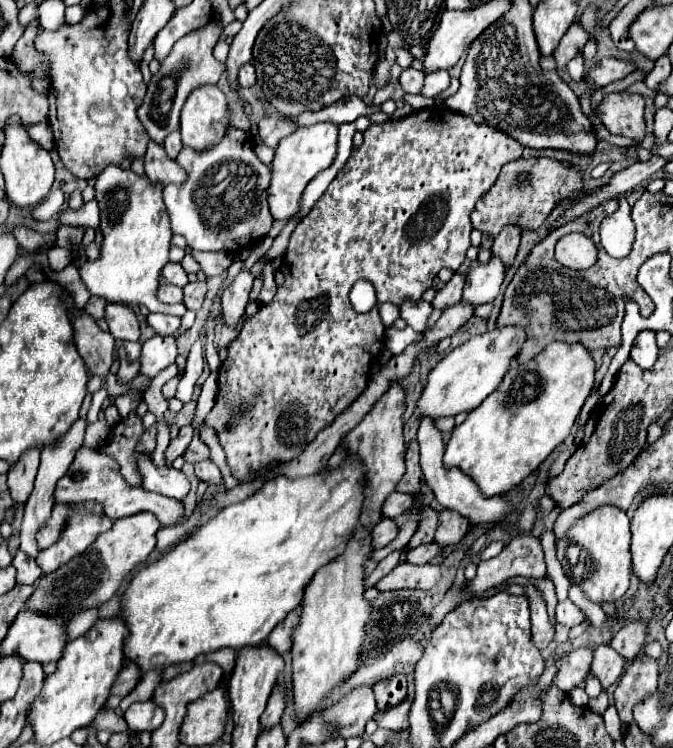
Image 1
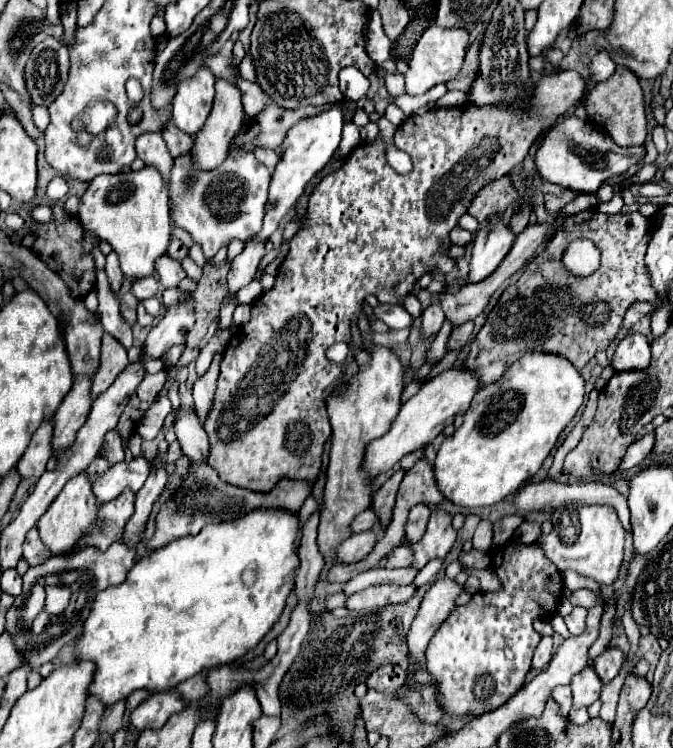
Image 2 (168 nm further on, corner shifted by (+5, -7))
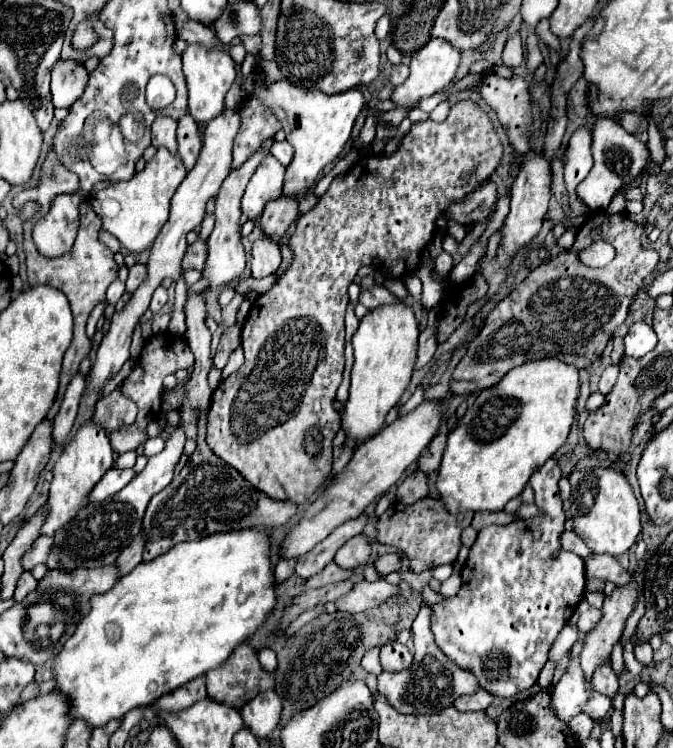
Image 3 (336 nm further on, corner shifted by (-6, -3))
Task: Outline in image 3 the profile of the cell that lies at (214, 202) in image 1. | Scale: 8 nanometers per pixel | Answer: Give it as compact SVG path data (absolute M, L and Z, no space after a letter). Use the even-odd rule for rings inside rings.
M267 155L261 161L261 165L255 169L255 173L245 189L245 195L241 201L243 215L247 215L249 219L257 219L257 215L263 211L265 203L271 199L277 199L281 195L283 175L285 175L285 167L273 155Z

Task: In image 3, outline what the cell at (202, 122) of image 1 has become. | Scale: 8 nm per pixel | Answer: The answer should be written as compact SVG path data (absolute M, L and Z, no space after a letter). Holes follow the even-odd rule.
M191 43L183 51L183 73L189 87L189 113L197 123L207 123L223 113L225 95L235 81L235 61L223 49L207 49L205 45Z

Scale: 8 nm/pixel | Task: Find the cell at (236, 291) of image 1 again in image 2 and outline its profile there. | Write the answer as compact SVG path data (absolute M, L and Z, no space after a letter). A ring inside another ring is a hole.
M248 241L244 251L230 265L230 273L228 273L228 291L230 293L240 291L254 279L262 257L264 257L264 243Z

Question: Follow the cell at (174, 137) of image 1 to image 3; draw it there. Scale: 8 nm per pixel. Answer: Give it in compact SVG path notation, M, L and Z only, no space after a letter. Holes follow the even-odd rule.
M185 113L179 117L179 129L177 129L177 141L179 141L179 155L187 169L195 167L199 151L201 151L201 139L199 139L199 127L197 121Z

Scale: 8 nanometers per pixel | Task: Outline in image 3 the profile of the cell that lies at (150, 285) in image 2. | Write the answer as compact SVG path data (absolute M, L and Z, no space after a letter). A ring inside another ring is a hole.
M135 263L133 267L129 267L129 277L127 277L127 291L129 293L133 293L139 287L139 283L145 279L145 273L147 273L147 269L141 263Z

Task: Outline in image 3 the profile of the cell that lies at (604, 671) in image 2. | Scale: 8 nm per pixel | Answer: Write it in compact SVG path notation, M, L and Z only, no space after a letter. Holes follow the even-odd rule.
M603 663L603 665L599 665L599 667L595 669L595 673L593 673L593 677L591 677L591 683L593 683L595 691L607 695L609 699L611 699L611 697L617 693L617 689L619 689L619 679L617 679L617 675L613 673L613 669L611 669L609 663Z

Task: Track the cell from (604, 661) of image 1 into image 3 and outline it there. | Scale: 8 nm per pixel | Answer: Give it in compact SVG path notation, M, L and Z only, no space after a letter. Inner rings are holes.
M580 656L569 661L567 673L559 679L559 685L551 691L551 709L553 713L569 723L579 713L589 713L595 721L603 719L611 709L611 699L599 695L583 677Z

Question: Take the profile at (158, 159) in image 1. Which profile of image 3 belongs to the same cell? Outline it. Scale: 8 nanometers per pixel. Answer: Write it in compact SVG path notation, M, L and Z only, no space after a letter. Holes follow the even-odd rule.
M157 117L151 127L151 143L155 147L167 147L177 151L177 121L171 117Z

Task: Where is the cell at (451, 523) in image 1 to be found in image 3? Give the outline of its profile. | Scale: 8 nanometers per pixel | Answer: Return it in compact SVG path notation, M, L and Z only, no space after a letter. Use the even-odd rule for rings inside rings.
M421 499L413 505L393 503L377 521L377 541L385 545L393 545L401 555L409 559L409 569L413 573L427 571L431 567L453 563L461 549L461 531L471 525L473 513L457 513L451 515L445 511L439 499Z

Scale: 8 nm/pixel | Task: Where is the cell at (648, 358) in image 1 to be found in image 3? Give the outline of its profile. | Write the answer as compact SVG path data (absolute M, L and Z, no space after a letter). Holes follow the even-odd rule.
M645 321L633 323L629 327L629 333L625 335L625 355L639 359L647 355L651 349L655 349L655 343L657 343L657 335L651 325L647 325Z

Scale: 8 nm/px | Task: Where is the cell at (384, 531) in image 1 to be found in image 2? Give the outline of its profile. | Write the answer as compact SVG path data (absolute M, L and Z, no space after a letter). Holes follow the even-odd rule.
M362 531L354 533L350 539L346 539L338 547L338 557L342 563L356 563L364 559L376 545L376 533L374 531Z

